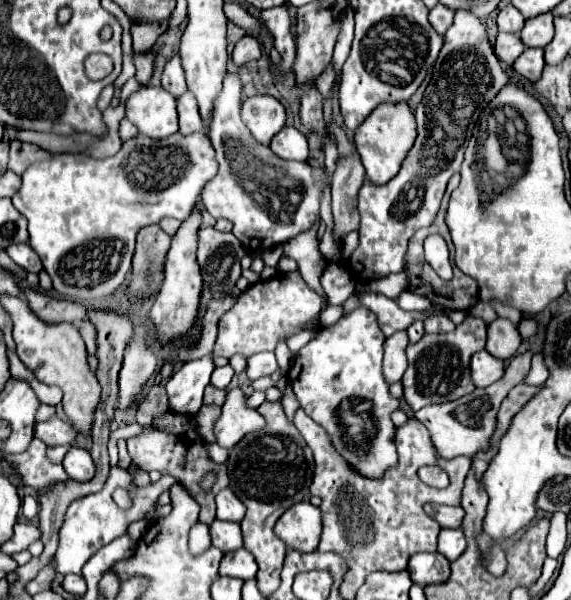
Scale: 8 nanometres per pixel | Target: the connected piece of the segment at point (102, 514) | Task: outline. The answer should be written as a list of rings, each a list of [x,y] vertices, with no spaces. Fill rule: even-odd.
[[[111,468],[111,474],[103,486],[101,492],[95,492],[95,494],[87,494],[75,502],[71,502],[67,514],[65,514],[65,522],[59,530],[59,548],[57,548],[57,554],[55,554],[55,570],[61,574],[61,576],[67,576],[67,574],[77,574],[81,576],[81,568],[85,566],[85,562],[99,550],[103,548],[105,544],[109,544],[111,540],[115,540],[117,536],[125,534],[127,532],[127,526],[135,520],[141,520],[145,516],[145,512],[151,508],[151,504],[159,498],[159,494],[167,488],[171,488],[177,480],[173,476],[163,476],[157,484],[153,484],[151,488],[137,488],[131,498],[133,498],[133,506],[129,510],[119,510],[115,506],[115,502],[111,500],[111,494],[117,486],[123,486],[127,488],[131,484],[131,478],[129,478],[129,472],[127,470],[121,470],[121,468]]]

